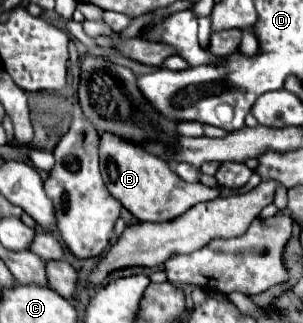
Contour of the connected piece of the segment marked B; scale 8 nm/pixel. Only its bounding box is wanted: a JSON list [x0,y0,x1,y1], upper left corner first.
[101,134,219,222]

